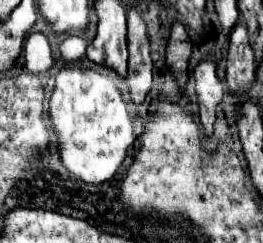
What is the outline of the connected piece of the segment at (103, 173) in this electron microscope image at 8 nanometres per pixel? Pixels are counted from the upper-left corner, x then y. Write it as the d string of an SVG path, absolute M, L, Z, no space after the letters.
M64 63L56 75L56 87L50 97L50 119L58 133L58 149L64 167L78 179L86 183L104 183L114 177L120 163L124 161L128 149L134 143L132 121L126 111L126 103L122 101L122 93L118 91L114 79L110 75L98 73L96 69L80 67L78 63Z

